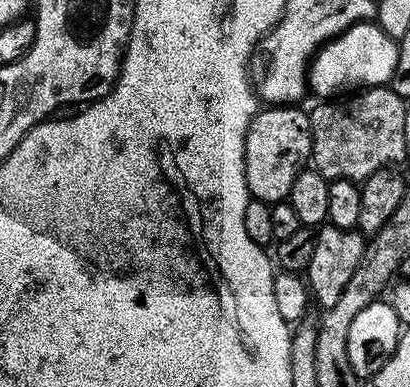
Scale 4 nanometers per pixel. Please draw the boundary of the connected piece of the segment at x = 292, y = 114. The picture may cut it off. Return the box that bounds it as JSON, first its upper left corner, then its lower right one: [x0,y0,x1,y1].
[245,107,311,203]

